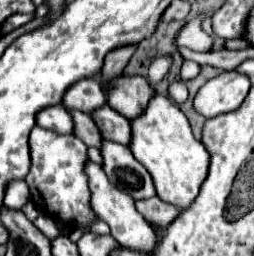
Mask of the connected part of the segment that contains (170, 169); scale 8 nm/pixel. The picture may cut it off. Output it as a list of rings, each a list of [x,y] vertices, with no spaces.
[[[156,93],[148,101],[146,109],[138,117],[130,119],[130,133],[132,137],[128,149],[152,175],[158,197],[176,205],[178,209],[186,209],[194,197],[198,197],[210,163],[208,151],[200,141],[194,139],[186,115],[170,97]]]

